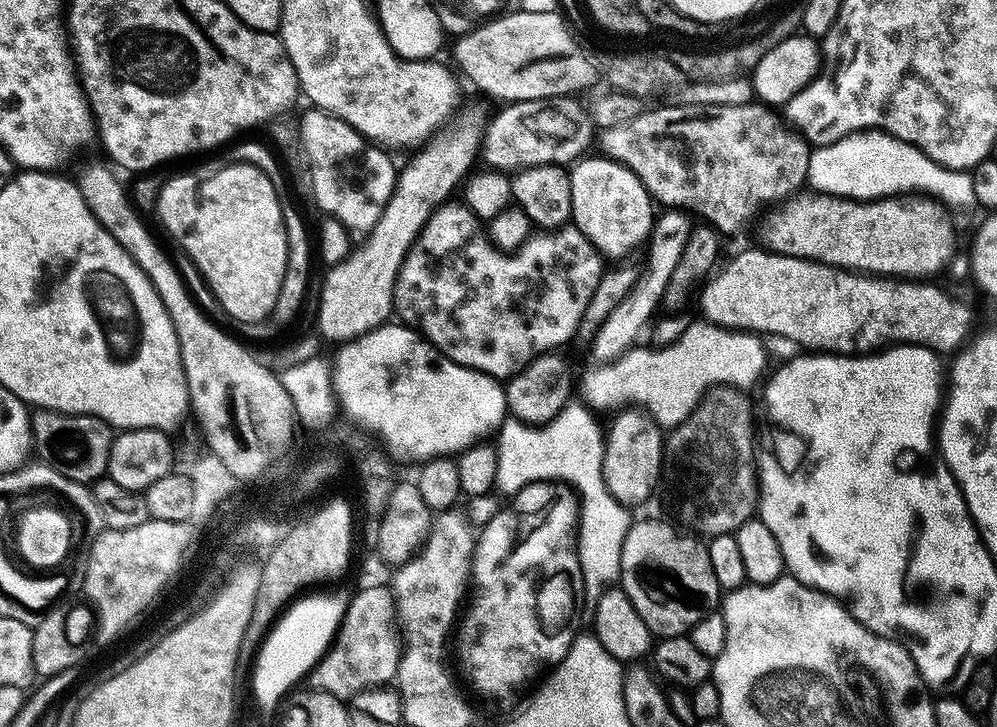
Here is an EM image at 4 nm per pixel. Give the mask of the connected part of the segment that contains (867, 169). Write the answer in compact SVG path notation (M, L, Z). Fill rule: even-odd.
M879 130L852 132L833 144L813 147L807 183L817 191L829 192L832 196L847 196L850 200L878 200L919 192L932 195L953 209L976 204L972 177L967 171L935 164L924 152L919 152L916 145L902 142Z

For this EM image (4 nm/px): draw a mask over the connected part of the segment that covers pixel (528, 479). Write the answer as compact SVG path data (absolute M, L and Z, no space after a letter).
M570 402L549 424L533 426L508 418L500 425L494 440L498 454L497 493L514 494L538 479L559 478L572 484L581 497L576 553L580 559L584 587L578 616L584 622L592 621L602 594L619 581L622 542L626 542L628 527L634 523L633 513L618 503L610 490L606 490L606 482L602 478L604 436L602 428L600 432L599 426L588 415L589 409L583 403Z

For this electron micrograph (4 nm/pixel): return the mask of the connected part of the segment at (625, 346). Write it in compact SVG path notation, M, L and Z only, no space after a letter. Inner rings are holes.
M668 210L663 213L665 216L657 215L652 226L652 235L646 245L648 261L644 264L642 271L636 277L636 285L629 290L625 296L614 306L614 314L606 318L596 335L596 339L590 345L590 351L597 356L597 361L607 362L616 359L621 353L627 351L637 343L640 331L649 327L652 315L656 307L661 307L664 299L664 291L671 278L672 272L682 254L683 246L688 242L690 225L689 217L680 210Z

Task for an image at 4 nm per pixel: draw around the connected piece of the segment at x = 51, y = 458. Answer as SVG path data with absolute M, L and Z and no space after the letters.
M36 408L30 416L32 438L39 459L66 478L85 486L101 479L108 471L113 429L96 416L80 416L76 412L55 412L53 408Z

